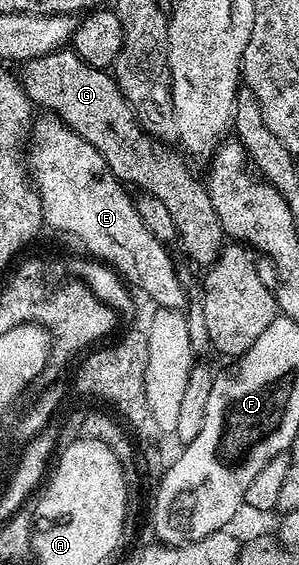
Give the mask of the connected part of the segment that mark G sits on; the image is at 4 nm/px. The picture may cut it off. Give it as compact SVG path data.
M70 47L26 61L22 68L21 83L32 105L44 104L48 113L58 116L74 132L81 134L81 138L105 158L109 170L124 185L136 184L139 190L156 196L169 206L177 244L183 247L184 254L195 264L214 264L225 247L225 233L217 210L213 210L213 198L209 198L206 183L187 169L188 161L178 151L175 153L172 145L155 140L139 125L139 119L121 94L114 75L89 66Z

